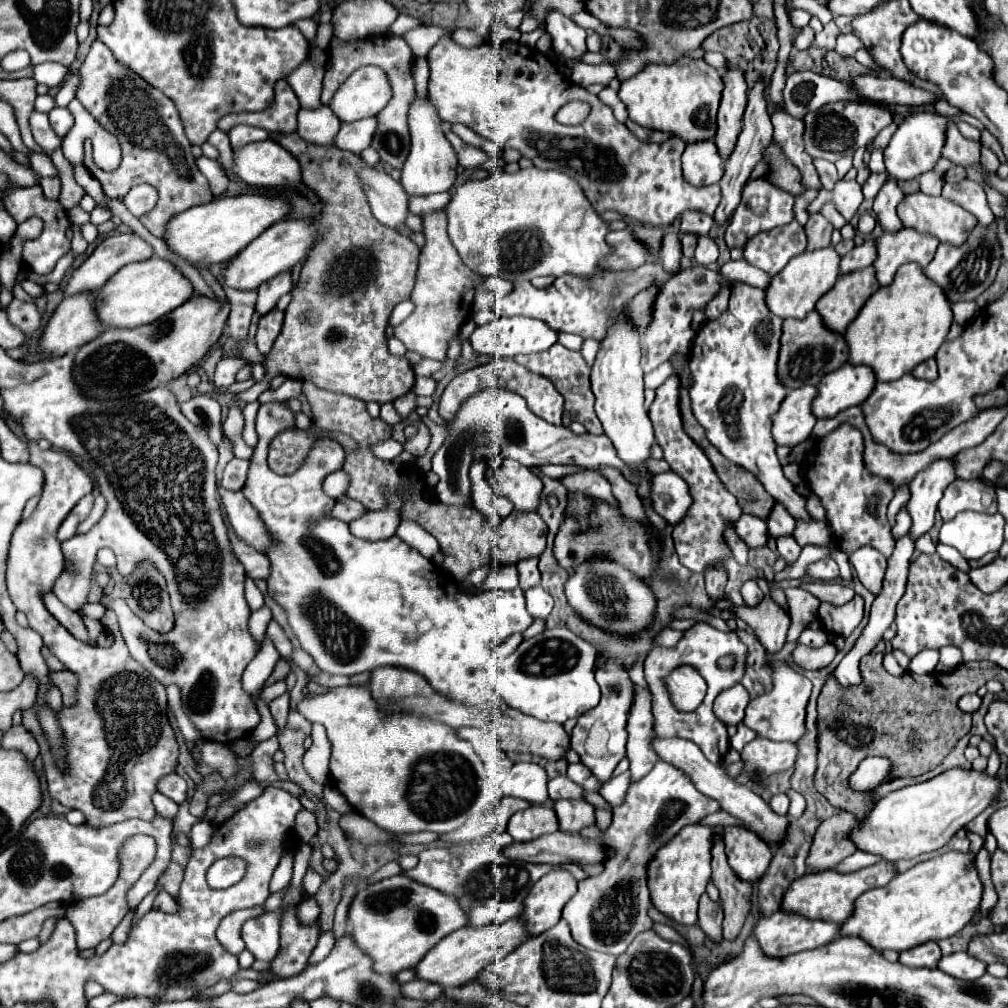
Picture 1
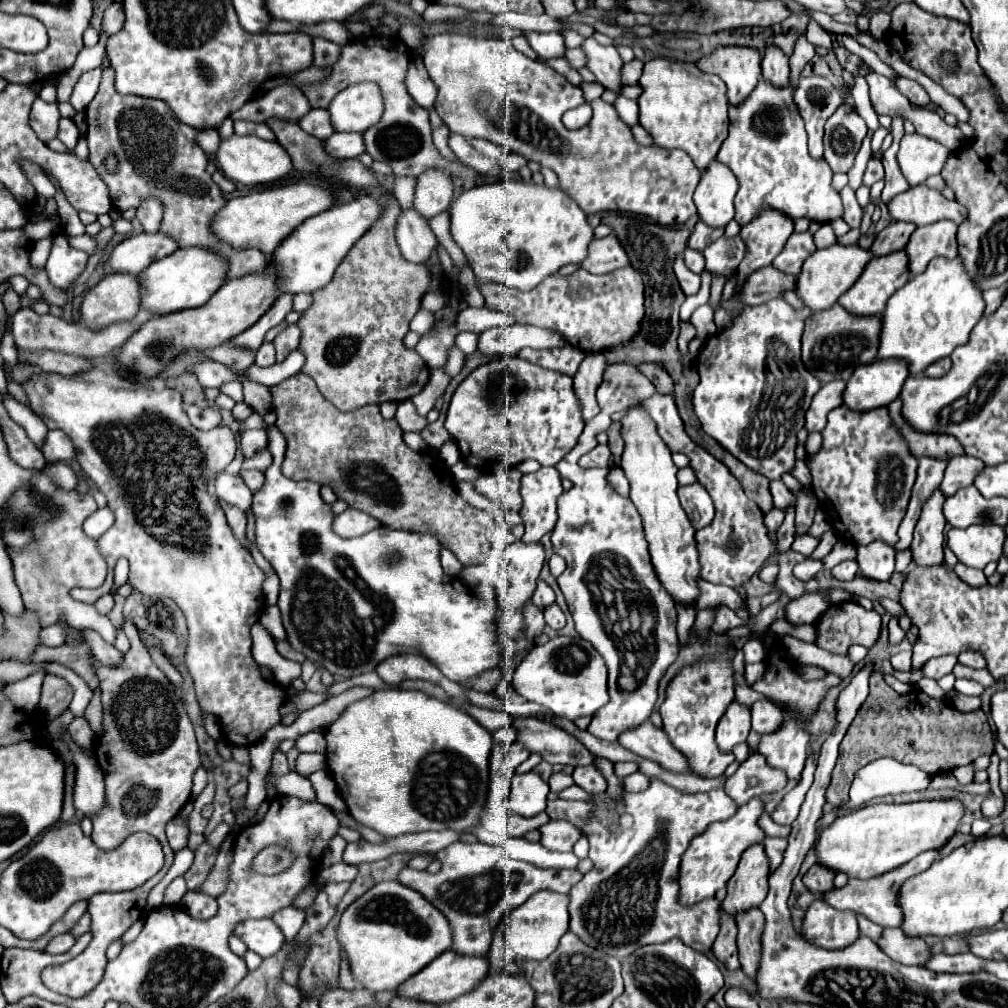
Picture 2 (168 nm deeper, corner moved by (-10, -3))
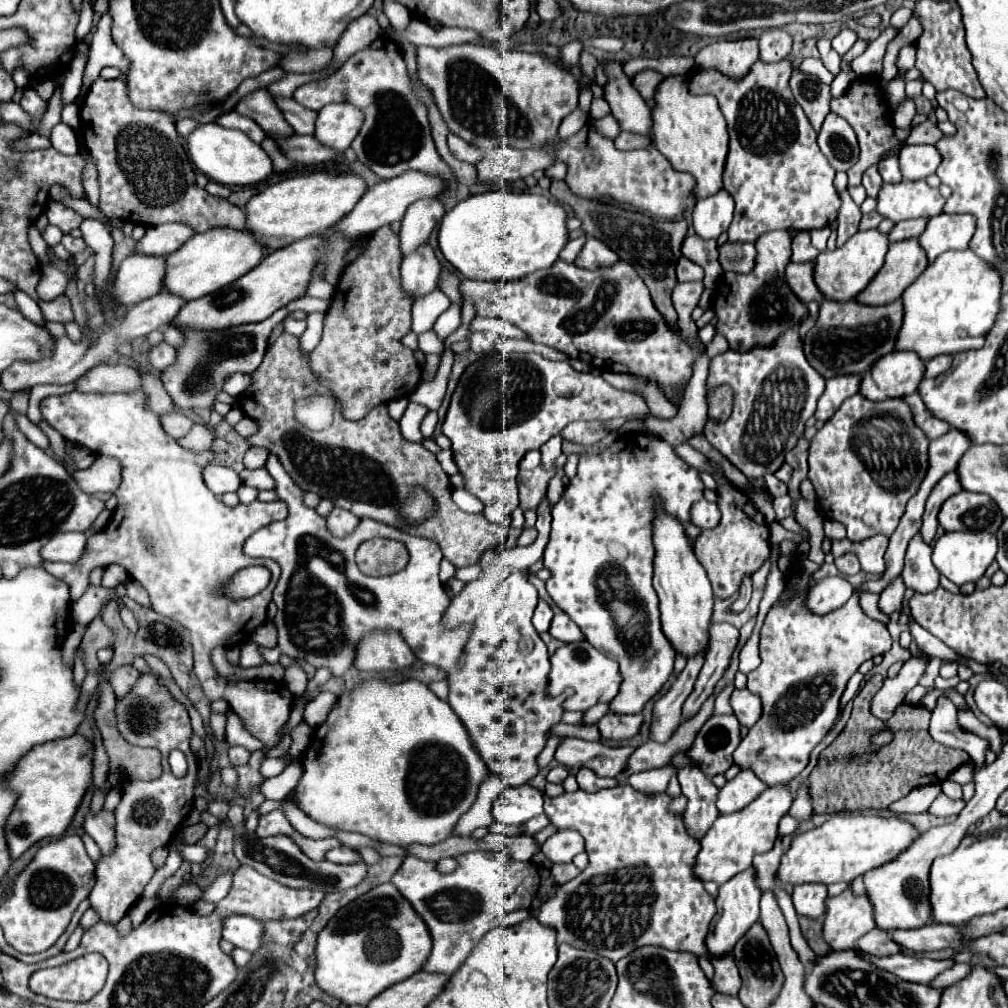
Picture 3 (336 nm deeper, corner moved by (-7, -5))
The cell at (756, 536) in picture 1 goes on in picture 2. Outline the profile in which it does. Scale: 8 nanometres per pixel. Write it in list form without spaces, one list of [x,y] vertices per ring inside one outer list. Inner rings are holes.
[[[772,508],[772,510],[764,516],[764,526],[768,528],[768,532],[776,532],[776,530],[780,528],[782,520],[784,520],[784,512],[778,510],[778,508]]]

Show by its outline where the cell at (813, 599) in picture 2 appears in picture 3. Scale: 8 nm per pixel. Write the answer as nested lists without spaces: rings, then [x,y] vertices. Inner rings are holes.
[[[823,578],[807,592],[807,608],[815,614],[827,614],[841,608],[853,594],[853,586],[843,578]]]

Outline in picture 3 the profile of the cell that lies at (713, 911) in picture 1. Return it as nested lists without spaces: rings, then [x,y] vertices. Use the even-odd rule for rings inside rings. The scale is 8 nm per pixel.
[[[729,954],[723,958],[713,958],[711,962],[715,968],[715,976],[711,980],[713,990],[727,994],[727,996],[737,996],[737,992],[741,988],[741,978],[739,978],[739,970],[737,970],[733,956]]]

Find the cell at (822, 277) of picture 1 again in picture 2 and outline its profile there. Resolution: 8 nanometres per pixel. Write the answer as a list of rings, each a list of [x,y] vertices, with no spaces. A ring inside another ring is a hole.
[[[834,244],[830,248],[824,250],[816,250],[806,262],[802,272],[796,278],[796,296],[802,300],[802,304],[806,308],[810,308],[812,312],[820,312],[820,310],[828,310],[832,304],[836,304],[838,296],[844,294],[862,274],[866,262],[872,258],[870,252],[858,248],[858,246],[842,246],[842,244]]]

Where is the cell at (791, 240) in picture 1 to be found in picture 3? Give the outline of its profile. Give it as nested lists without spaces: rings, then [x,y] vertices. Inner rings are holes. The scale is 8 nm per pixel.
[[[797,232],[793,238],[793,260],[807,262],[807,260],[815,260],[817,254],[819,254],[819,250],[813,248],[809,232]]]

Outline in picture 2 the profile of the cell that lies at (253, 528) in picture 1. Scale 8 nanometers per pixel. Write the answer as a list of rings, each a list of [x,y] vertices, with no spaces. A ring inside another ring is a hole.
[[[226,472],[218,474],[216,478],[216,496],[224,502],[230,502],[232,506],[240,508],[246,516],[250,512],[252,506],[252,492],[248,490],[248,486],[244,484],[244,480],[240,476],[230,476]]]

